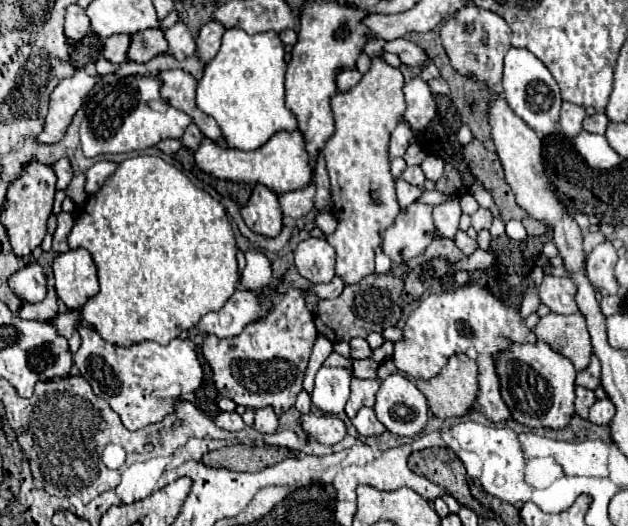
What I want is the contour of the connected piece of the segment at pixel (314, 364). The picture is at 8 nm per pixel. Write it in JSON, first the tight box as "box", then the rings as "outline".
{"box":[304,337,332,393],"outline":[[[318,337],[314,347],[312,347],[312,353],[310,353],[310,361],[308,361],[308,367],[306,367],[306,373],[304,373],[304,389],[308,393],[312,393],[312,387],[314,387],[314,375],[316,371],[322,367],[324,359],[332,353],[332,343],[326,339],[326,337]]]}

